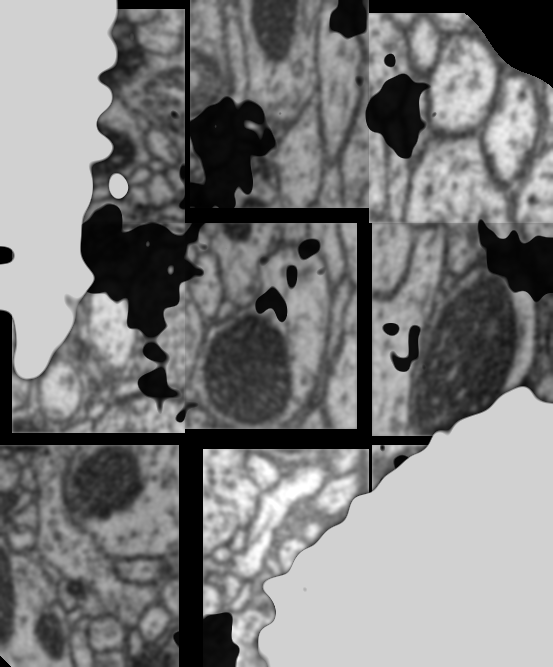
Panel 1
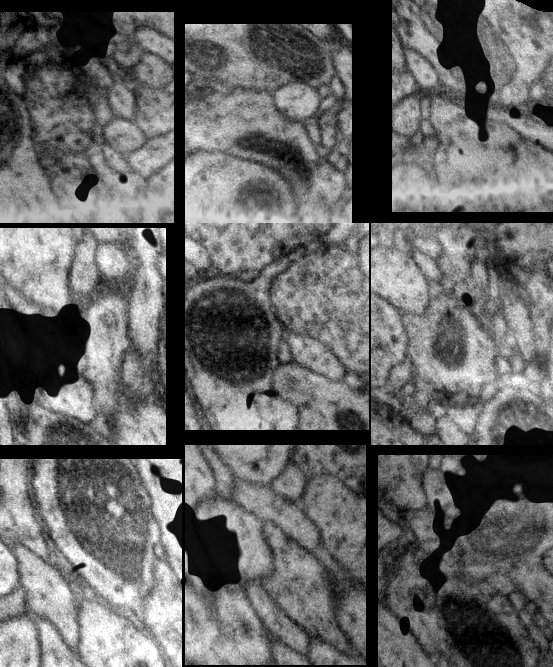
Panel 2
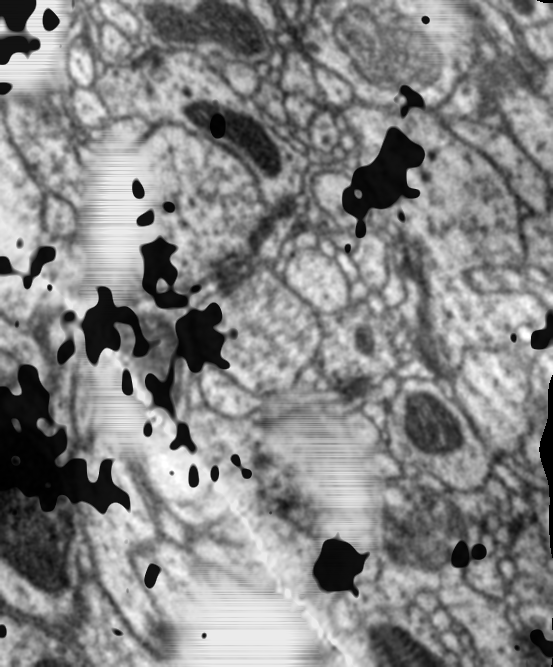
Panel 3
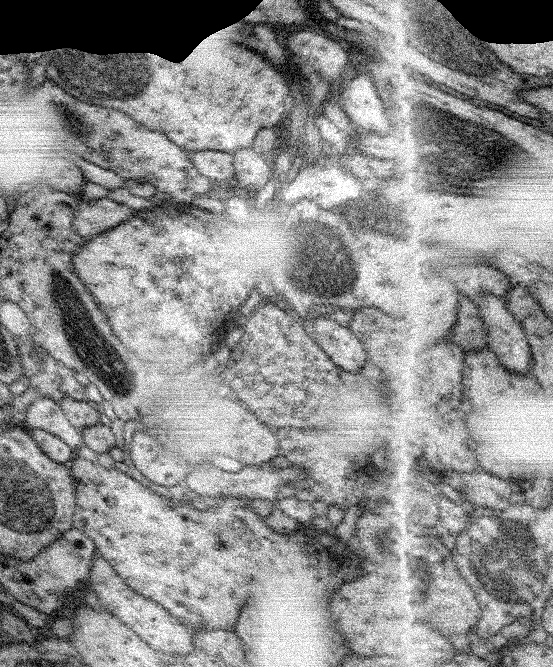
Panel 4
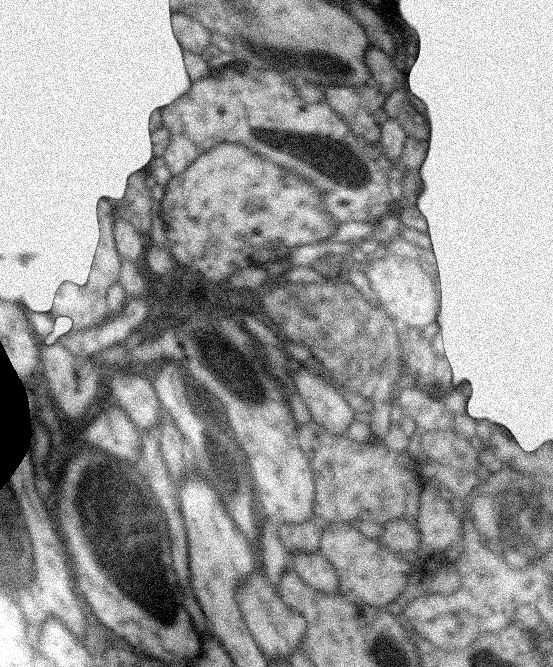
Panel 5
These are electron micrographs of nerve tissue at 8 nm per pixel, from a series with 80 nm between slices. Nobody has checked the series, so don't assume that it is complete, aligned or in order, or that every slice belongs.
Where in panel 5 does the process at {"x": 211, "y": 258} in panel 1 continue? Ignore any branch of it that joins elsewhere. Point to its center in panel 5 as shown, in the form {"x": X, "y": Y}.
{"x": 326, "y": 407}

